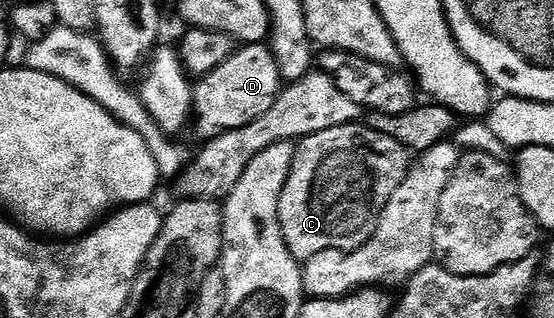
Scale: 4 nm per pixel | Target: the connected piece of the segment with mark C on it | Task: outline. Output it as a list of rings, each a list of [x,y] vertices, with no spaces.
[[[351,124],[340,128],[328,128],[297,143],[292,160],[292,172],[288,172],[288,184],[280,192],[280,228],[292,256],[304,263],[316,252],[329,250],[359,250],[376,232],[380,216],[392,200],[392,192],[400,188],[404,176],[410,171],[412,158],[408,150],[396,140],[374,131],[367,124]]]

